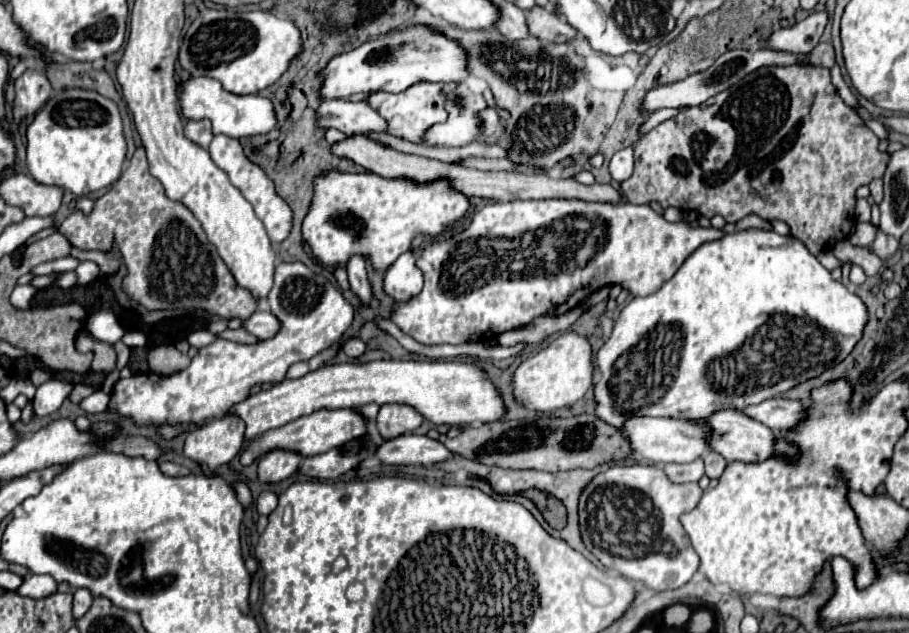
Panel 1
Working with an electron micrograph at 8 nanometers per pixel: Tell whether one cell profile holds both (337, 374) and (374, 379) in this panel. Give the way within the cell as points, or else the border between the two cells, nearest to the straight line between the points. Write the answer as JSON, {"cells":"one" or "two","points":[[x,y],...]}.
{"cells":"one","points":[[365,376]]}

